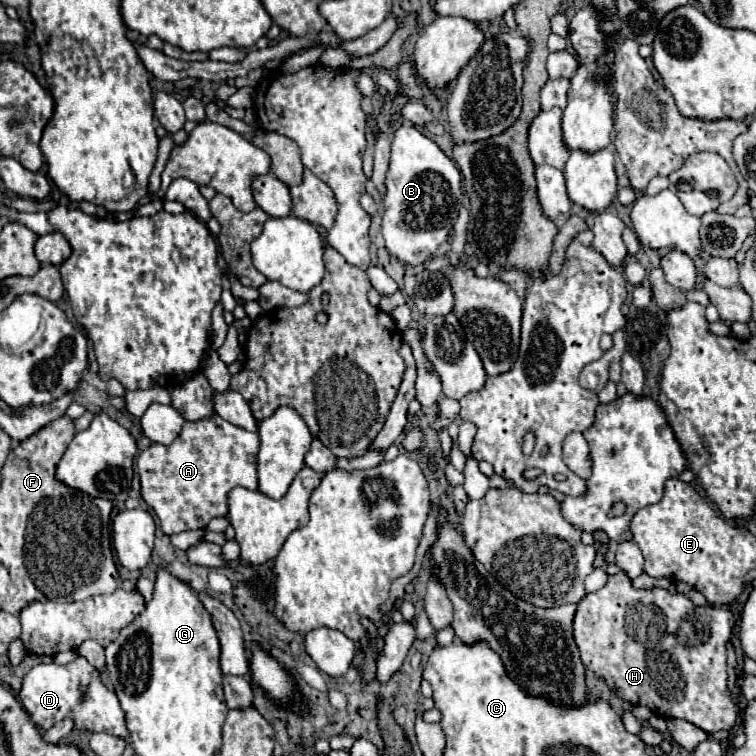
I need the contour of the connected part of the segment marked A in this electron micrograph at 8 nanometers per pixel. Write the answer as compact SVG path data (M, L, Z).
M219 415L201 421L185 421L171 445L153 443L141 451L137 469L141 475L141 495L159 517L165 535L207 527L209 519L225 517L225 495L233 487L257 489L259 435L231 425Z

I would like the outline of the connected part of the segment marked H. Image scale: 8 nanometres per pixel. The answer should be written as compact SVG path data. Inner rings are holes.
M619 571L609 577L605 587L579 603L573 635L583 665L601 677L619 699L645 705L665 719L685 719L713 735L735 727L739 715L727 687L727 643L733 625L735 615L729 605L697 607L683 593L637 591Z

